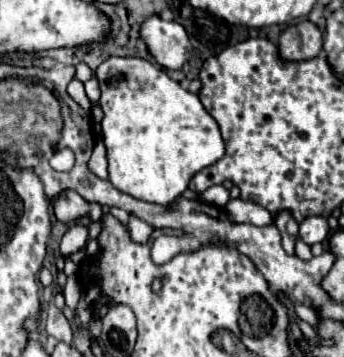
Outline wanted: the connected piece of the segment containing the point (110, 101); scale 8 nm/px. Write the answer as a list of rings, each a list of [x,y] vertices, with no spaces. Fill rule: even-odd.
[[[114,56],[98,66],[96,78],[102,90],[98,104],[104,112],[102,138],[108,150],[108,174],[110,182],[120,192],[154,204],[170,204],[180,194],[184,194],[190,178],[196,172],[218,162],[224,156],[224,140],[220,136],[216,120],[202,108],[202,102],[196,94],[184,90],[162,68],[156,68],[144,58]]]

